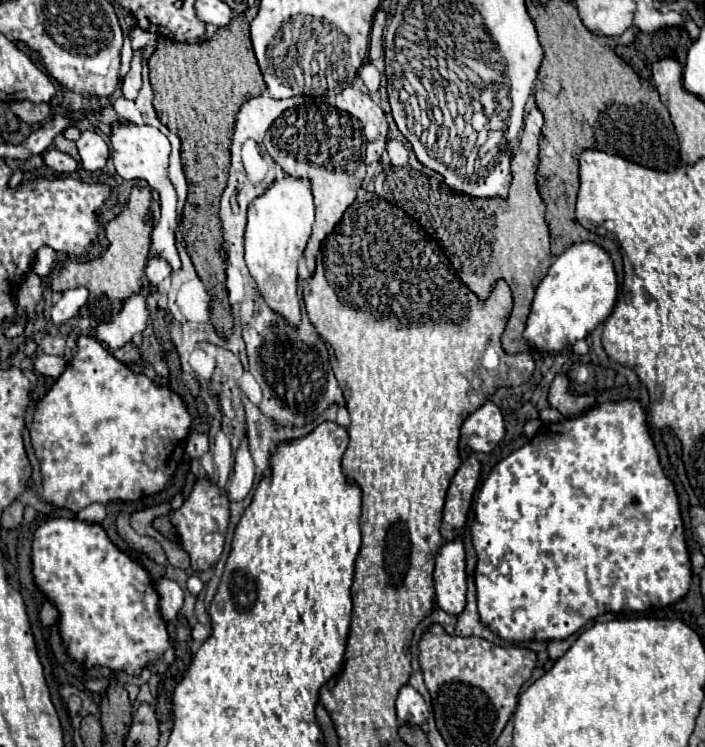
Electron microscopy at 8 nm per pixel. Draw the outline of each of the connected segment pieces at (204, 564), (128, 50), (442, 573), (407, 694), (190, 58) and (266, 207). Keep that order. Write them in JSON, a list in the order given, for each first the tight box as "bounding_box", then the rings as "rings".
[{"bounding_box":[170,479,230,571],"rings":[[[200,479],[190,497],[184,501],[184,505],[170,513],[170,521],[176,527],[180,535],[180,545],[188,551],[190,563],[194,571],[210,569],[224,549],[224,533],[228,529],[230,511],[228,511],[228,497],[218,491],[218,487],[206,479]]]},{"bounding_box":[120,37,132,79],"rings":[[[130,37],[124,39],[124,47],[122,47],[122,65],[120,65],[120,79],[128,73],[130,69],[130,59],[132,59],[132,47],[130,47]]]},{"bounding_box":[434,539,466,615],"rings":[[[462,539],[448,541],[436,555],[434,587],[436,603],[448,615],[460,615],[466,607],[466,563]]]},{"bounding_box":[396,685,430,727],"rings":[[[404,685],[400,689],[396,699],[396,711],[398,711],[400,723],[412,723],[416,727],[422,727],[430,715],[424,697],[410,685]]]},{"bounding_box":[148,15,266,339],"rings":[[[236,15],[204,43],[176,43],[172,39],[158,37],[158,47],[148,61],[158,119],[182,141],[182,165],[186,179],[190,181],[184,217],[194,225],[184,237],[186,251],[192,257],[198,277],[208,289],[208,295],[212,295],[210,323],[222,339],[230,339],[232,335],[232,313],[226,291],[226,255],[222,257],[224,239],[218,203],[228,181],[230,139],[236,115],[248,97],[256,97],[266,91],[248,27],[250,19],[246,15]]]},{"bounding_box":[244,177,314,327],"rings":[[[284,177],[276,181],[262,197],[254,199],[248,209],[248,225],[244,237],[246,265],[266,305],[278,315],[282,315],[290,327],[298,327],[300,323],[296,267],[310,239],[312,223],[314,223],[312,191],[310,191],[310,183],[304,179]]]}]

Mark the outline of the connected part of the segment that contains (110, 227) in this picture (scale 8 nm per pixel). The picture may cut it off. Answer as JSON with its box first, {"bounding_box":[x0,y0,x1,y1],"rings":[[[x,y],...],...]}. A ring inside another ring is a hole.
{"bounding_box":[50,187,156,325],"rings":[[[132,187],[128,205],[120,215],[110,219],[104,227],[108,247],[104,253],[92,261],[76,261],[76,259],[64,259],[58,261],[50,273],[50,283],[52,289],[72,289],[78,285],[84,285],[90,291],[88,297],[88,319],[92,325],[106,323],[110,321],[110,315],[114,315],[122,301],[142,287],[142,277],[144,277],[144,265],[148,257],[148,245],[150,245],[150,233],[156,225],[154,209],[152,209],[152,193],[148,187]]]}

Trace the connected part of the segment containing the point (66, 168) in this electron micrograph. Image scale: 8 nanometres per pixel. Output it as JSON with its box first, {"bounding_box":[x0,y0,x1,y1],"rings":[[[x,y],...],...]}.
{"bounding_box":[44,149,78,175],"rings":[[[48,149],[44,153],[44,163],[54,175],[70,175],[70,173],[76,173],[78,169],[78,163],[70,155],[60,153],[56,149]]]}

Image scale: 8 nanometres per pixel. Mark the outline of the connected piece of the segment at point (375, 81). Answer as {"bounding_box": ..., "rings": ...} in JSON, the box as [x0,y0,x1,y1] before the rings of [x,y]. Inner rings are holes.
{"bounding_box":[360,63,380,91],"rings":[[[366,63],[366,65],[360,69],[360,77],[362,77],[364,85],[368,87],[368,91],[378,91],[380,73],[378,73],[378,69],[376,69],[372,63]]]}

